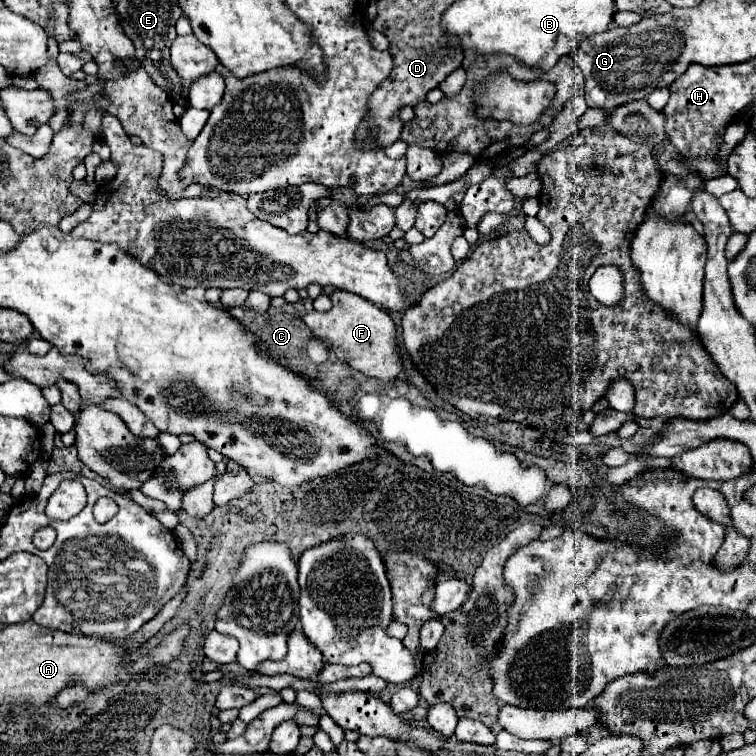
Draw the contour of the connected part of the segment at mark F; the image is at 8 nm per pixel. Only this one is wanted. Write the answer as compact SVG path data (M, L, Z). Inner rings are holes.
M334 291L330 311L306 313L302 315L302 321L310 327L316 339L328 343L336 357L356 371L362 371L368 377L378 377L382 381L394 381L402 371L400 355L396 351L396 325L392 317L360 295Z

